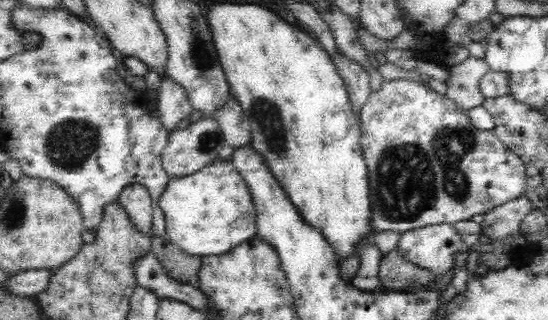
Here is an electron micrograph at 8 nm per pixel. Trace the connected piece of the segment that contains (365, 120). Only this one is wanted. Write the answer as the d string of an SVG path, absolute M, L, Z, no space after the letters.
M385 79L379 91L371 92L369 101L363 105L361 115L359 115L362 135L360 138L360 147L368 168L368 189L369 189L369 215L368 225L373 232L397 231L404 232L415 230L420 227L437 225L440 223L454 224L461 220L470 220L474 215L486 214L494 210L495 207L507 203L524 194L526 169L523 159L515 151L512 151L496 135L494 129L483 131L478 129L467 114L467 110L459 107L452 99L446 95L440 95L434 90L429 90L426 86L418 84L407 79Z

